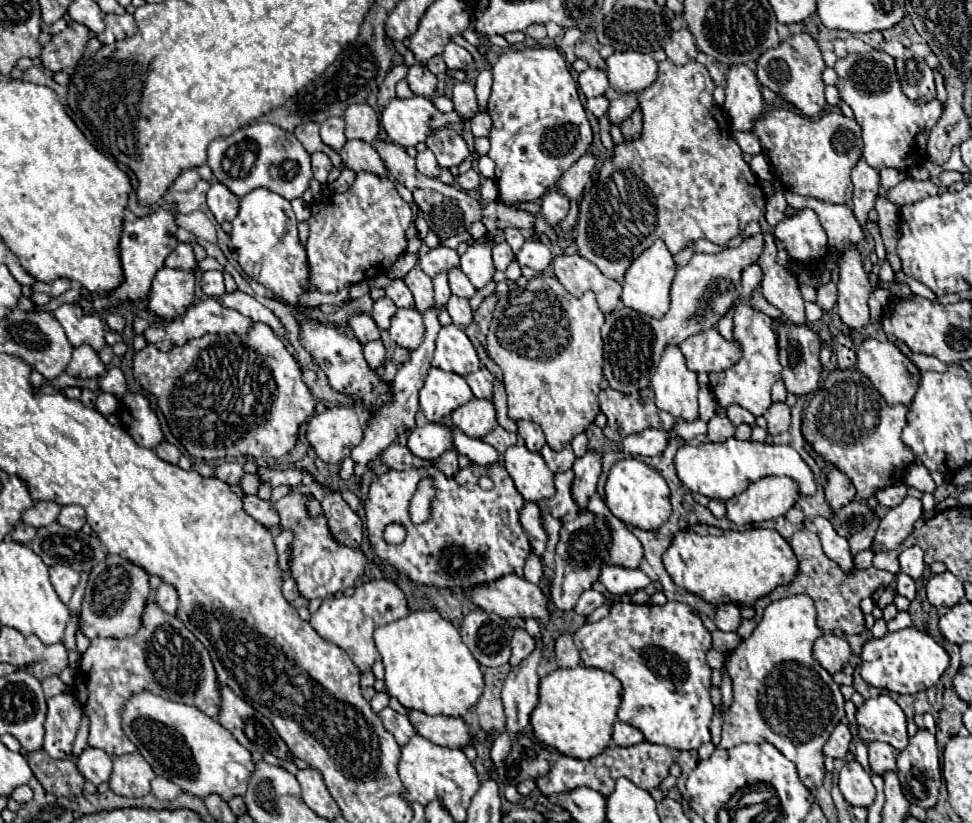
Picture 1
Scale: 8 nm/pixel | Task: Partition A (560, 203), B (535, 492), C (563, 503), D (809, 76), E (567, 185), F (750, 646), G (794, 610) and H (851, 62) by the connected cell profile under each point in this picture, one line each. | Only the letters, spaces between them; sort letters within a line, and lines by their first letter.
A
B
C
D
E
F G
H

